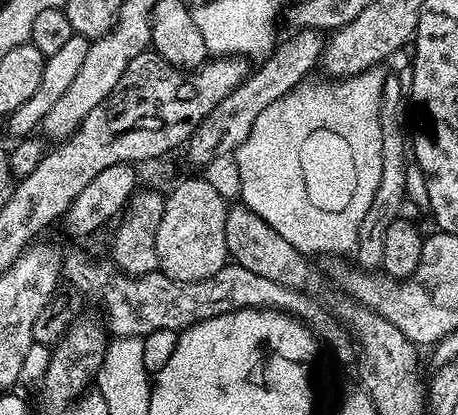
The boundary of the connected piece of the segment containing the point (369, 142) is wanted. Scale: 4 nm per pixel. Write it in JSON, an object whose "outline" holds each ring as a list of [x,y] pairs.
{"outline":[[[353,78],[348,83],[309,83],[302,82],[279,98],[279,102],[271,102],[271,106],[255,118],[255,126],[251,126],[247,142],[237,147],[237,180],[241,183],[239,200],[246,208],[259,214],[275,234],[291,242],[295,250],[310,258],[325,255],[345,258],[348,252],[350,255],[356,249],[363,214],[367,214],[367,206],[371,206],[371,198],[375,198],[375,190],[379,186],[379,96],[376,91],[365,92],[369,88],[365,78]]]}

